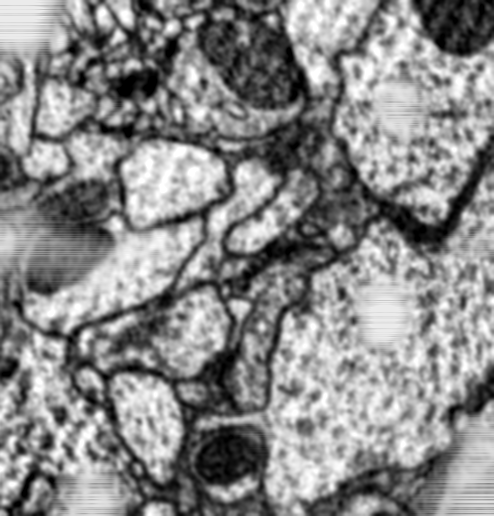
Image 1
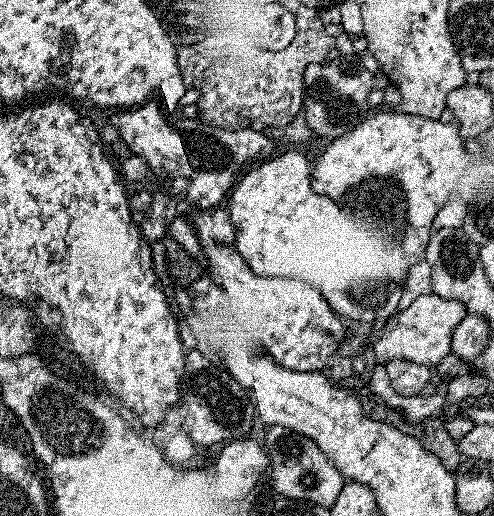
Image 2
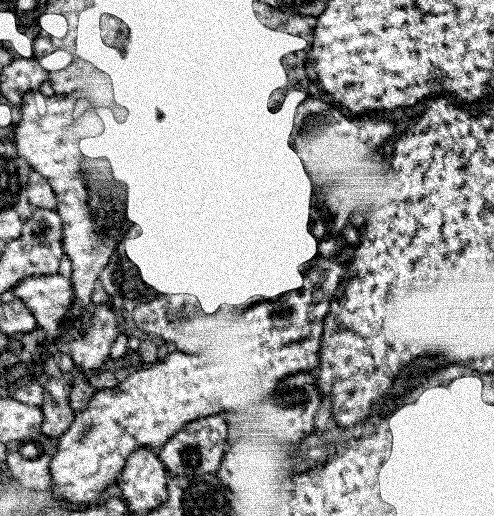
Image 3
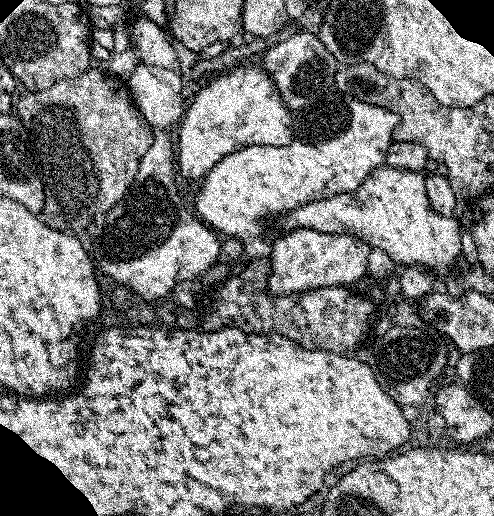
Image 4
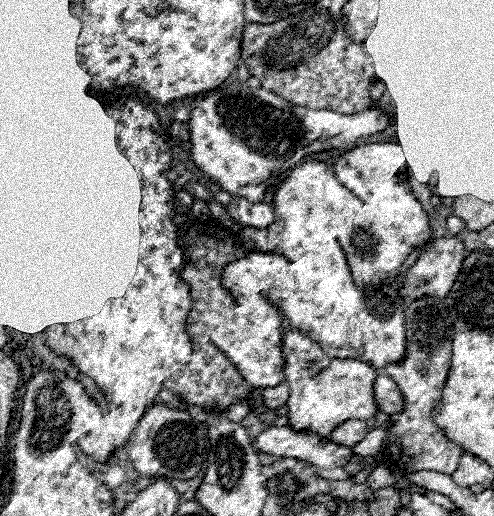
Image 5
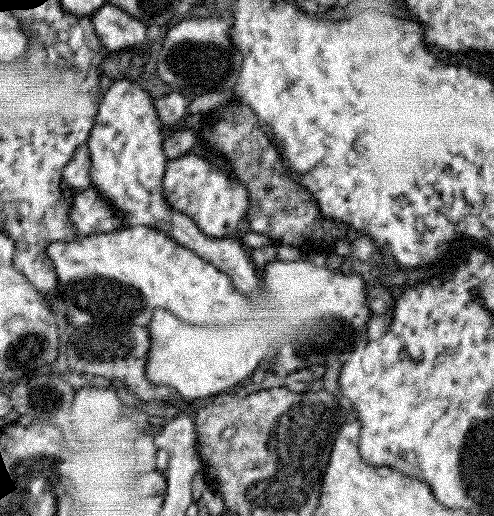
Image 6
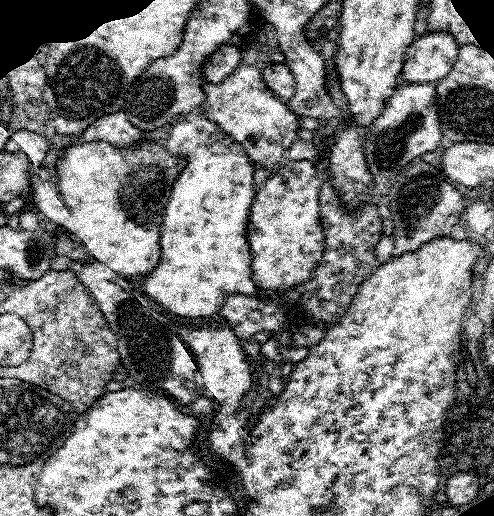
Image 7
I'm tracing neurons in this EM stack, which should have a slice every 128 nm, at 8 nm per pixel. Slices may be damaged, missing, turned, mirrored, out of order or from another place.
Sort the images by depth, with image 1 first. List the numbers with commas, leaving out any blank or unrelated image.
1, 6, 4, 5, 7, 2, 3

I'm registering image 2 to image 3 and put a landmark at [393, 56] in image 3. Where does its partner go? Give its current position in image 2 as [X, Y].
[96, 39]

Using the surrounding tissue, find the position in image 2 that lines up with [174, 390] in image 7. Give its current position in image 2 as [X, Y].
[140, 120]

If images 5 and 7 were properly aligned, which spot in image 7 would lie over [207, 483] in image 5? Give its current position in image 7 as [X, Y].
[423, 137]

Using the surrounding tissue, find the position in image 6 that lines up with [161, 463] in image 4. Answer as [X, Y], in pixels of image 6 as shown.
[464, 146]

